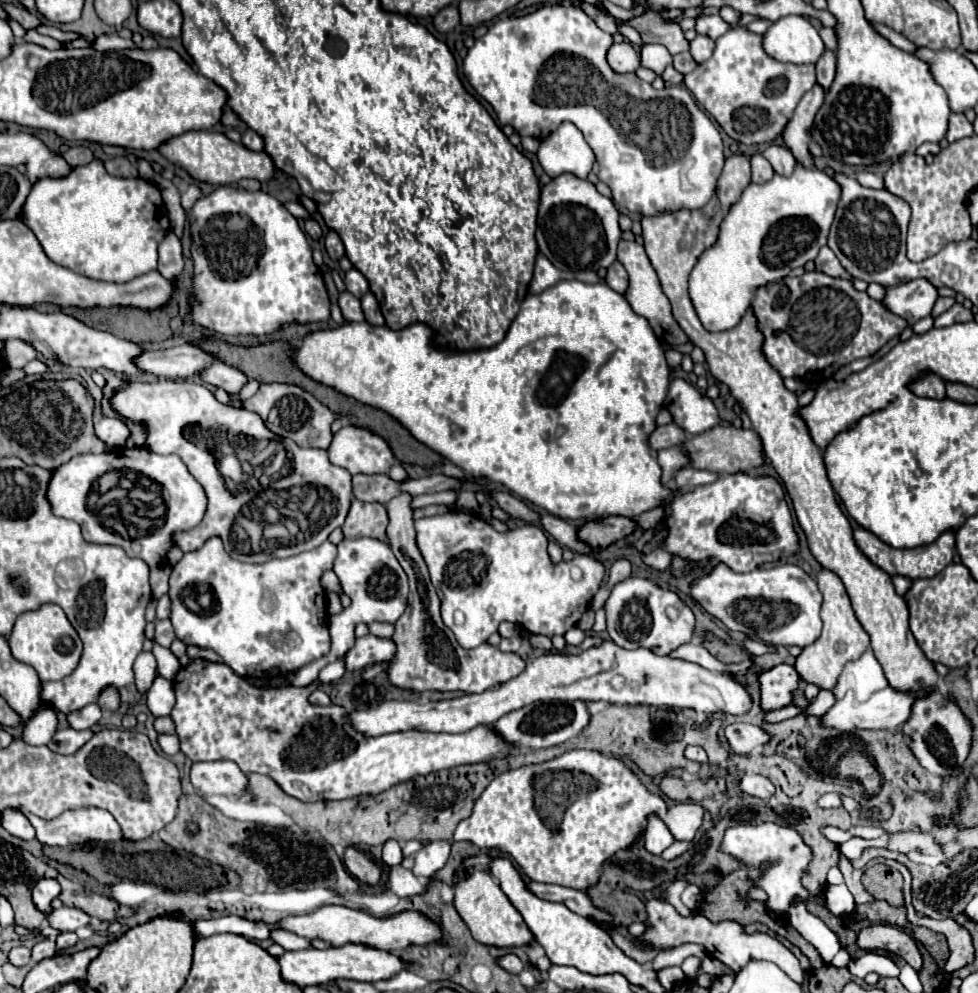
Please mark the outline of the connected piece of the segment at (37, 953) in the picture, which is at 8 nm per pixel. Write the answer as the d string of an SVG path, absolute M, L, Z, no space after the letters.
M44 938L38 944L34 944L34 948L32 948L32 962L36 964L36 962L40 962L44 958L54 956L54 954L56 954L56 942L50 940L50 938Z

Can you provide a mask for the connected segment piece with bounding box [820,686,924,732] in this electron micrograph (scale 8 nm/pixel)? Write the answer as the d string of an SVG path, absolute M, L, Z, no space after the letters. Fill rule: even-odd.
M890 686L876 692L870 700L866 702L856 702L854 694L846 694L842 700L838 700L828 712L820 716L820 724L824 728L834 728L838 732L848 732L848 730L858 730L858 728L902 728L906 718L910 716L910 706L916 696L922 696L924 692L918 694L902 694L892 690Z

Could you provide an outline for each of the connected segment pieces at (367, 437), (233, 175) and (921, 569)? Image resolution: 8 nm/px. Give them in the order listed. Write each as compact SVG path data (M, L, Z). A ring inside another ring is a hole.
M346 422L328 448L330 462L346 468L350 474L388 474L394 464L394 452L388 442L352 422Z
M186 132L162 144L160 152L174 164L186 168L194 178L210 184L234 184L242 178L254 178L254 180L266 182L276 176L274 160L266 152L248 150L244 144L232 142L220 132Z
M856 528L854 530L854 540L856 546L862 550L862 554L876 564L878 568L882 568L884 572L888 572L890 576L898 574L898 576L906 576L906 578L934 578L936 574L940 574L952 560L954 560L954 532L944 532L936 542L928 544L928 546L920 546L920 548L912 548L912 550L894 550L892 546L884 544L880 538L876 538L872 532L864 530L864 528Z

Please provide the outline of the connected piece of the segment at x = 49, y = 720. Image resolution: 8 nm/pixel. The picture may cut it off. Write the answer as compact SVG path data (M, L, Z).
M40 706L24 724L20 738L24 742L50 742L58 726L58 716L52 708Z

